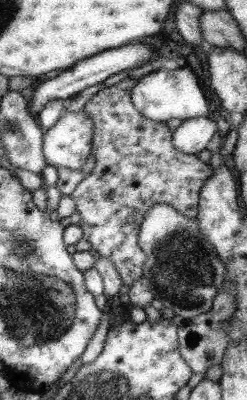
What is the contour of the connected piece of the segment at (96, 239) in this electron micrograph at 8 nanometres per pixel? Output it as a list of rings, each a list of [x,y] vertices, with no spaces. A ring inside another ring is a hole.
[[[124,78],[114,85],[101,88],[83,105],[82,110],[92,119],[91,149],[94,151],[94,168],[69,195],[75,212],[80,216],[77,225],[80,226],[83,239],[90,244],[91,252],[96,257],[106,257],[114,265],[121,282],[128,286],[140,277],[145,259],[137,245],[145,212],[152,205],[166,203],[178,215],[196,218],[200,189],[212,171],[210,165],[199,161],[195,154],[183,155],[172,146],[172,130],[166,126],[166,122],[153,122],[136,111],[130,99],[130,92],[136,82],[138,79]]]

